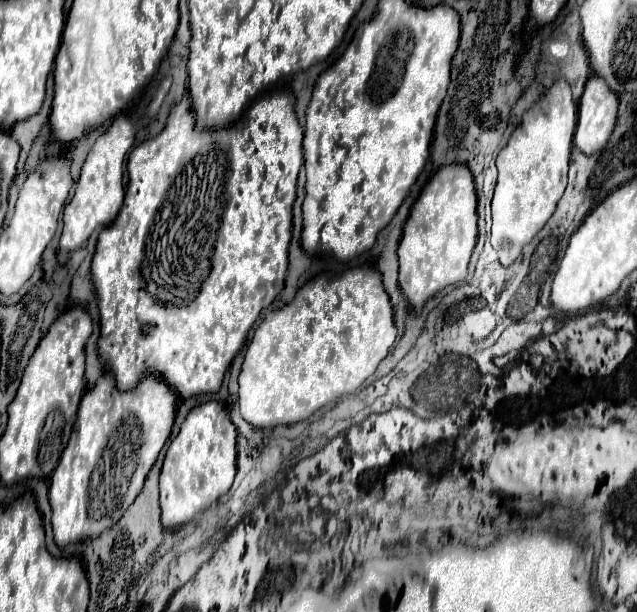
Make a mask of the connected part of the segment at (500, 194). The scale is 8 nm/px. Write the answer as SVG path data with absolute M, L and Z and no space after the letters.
M560 79L556 81L546 95L538 101L536 111L526 111L522 123L516 127L514 135L506 143L506 147L498 155L498 183L492 199L492 247L498 251L500 263L504 267L512 265L526 243L544 227L544 223L550 219L554 213L564 189L566 189L566 177L568 177L568 161L570 161L570 151L572 151L572 139L574 139L574 129L576 129L576 113L578 107L572 101L570 85Z

